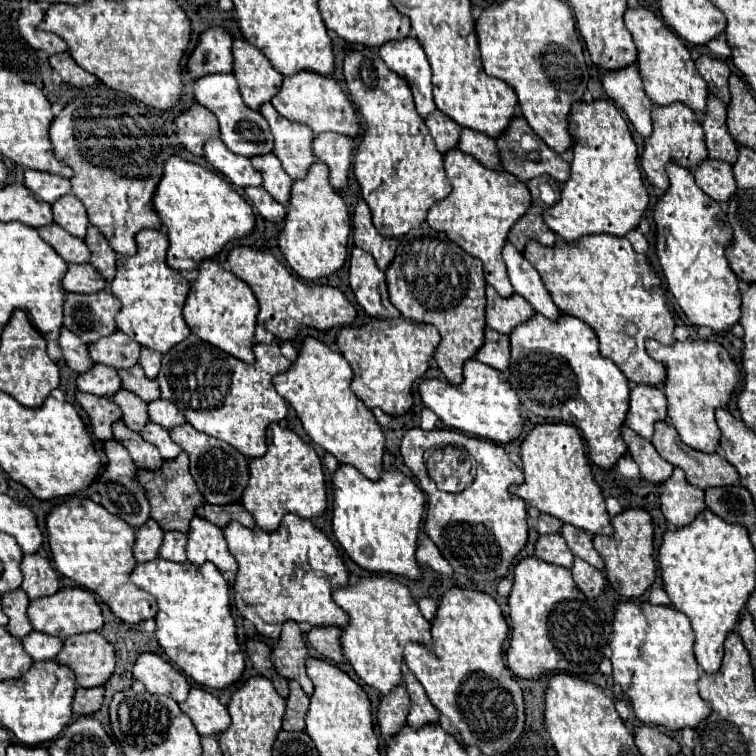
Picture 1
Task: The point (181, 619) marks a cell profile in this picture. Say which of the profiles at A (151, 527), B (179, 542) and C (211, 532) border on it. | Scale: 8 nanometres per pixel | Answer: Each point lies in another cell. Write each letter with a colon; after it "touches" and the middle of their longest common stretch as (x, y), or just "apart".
A: touches (149, 560)
B: touches (172, 560)
C: touches (207, 562)

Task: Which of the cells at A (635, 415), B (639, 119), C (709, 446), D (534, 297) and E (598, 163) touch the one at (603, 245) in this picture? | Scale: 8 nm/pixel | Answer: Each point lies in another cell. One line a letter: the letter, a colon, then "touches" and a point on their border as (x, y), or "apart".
A: touches (646, 384)
B: apart
C: touches (657, 360)
D: touches (542, 282)
E: touches (591, 234)

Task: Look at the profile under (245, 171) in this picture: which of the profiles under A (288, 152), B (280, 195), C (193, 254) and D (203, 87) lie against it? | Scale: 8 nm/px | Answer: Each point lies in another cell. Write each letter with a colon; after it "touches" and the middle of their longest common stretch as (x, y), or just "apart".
A: apart
B: touches (257, 171)
C: touches (224, 177)
D: touches (232, 151)

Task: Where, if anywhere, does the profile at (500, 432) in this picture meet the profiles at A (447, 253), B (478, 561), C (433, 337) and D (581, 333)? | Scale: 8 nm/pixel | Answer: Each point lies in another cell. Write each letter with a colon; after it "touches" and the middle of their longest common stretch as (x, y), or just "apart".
A: touches (462, 373)
B: touches (475, 436)
C: touches (418, 382)
D: touches (515, 391)

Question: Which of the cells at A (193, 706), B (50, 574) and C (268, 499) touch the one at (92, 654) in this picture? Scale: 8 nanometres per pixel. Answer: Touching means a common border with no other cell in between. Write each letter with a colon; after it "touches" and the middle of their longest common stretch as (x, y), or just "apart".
A: apart
B: apart
C: apart

